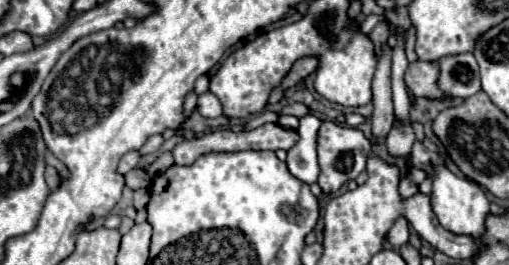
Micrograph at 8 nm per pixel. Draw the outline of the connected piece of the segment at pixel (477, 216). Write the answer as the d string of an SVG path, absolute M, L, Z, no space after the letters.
M437 166L431 172L431 176L433 176L433 190L431 190L433 212L437 214L439 224L453 234L465 234L471 236L475 242L479 242L485 234L485 218L489 216L489 200L483 188L475 182L455 176L451 170L443 166Z

